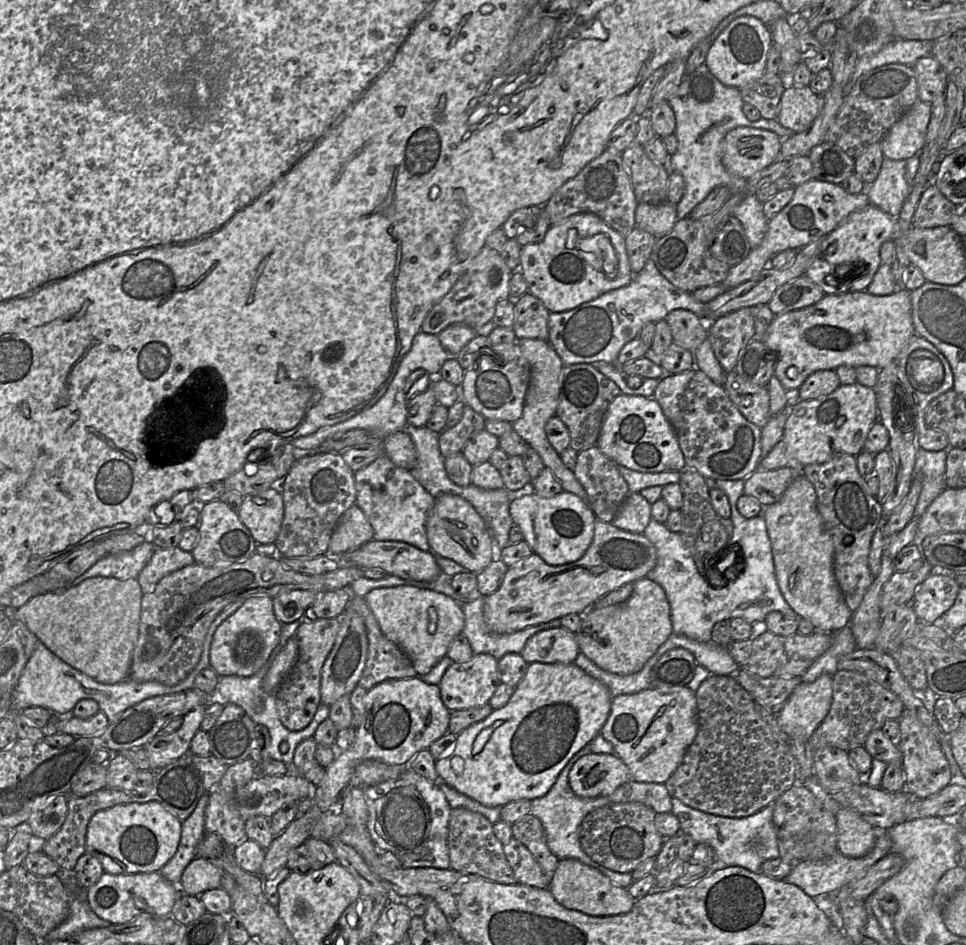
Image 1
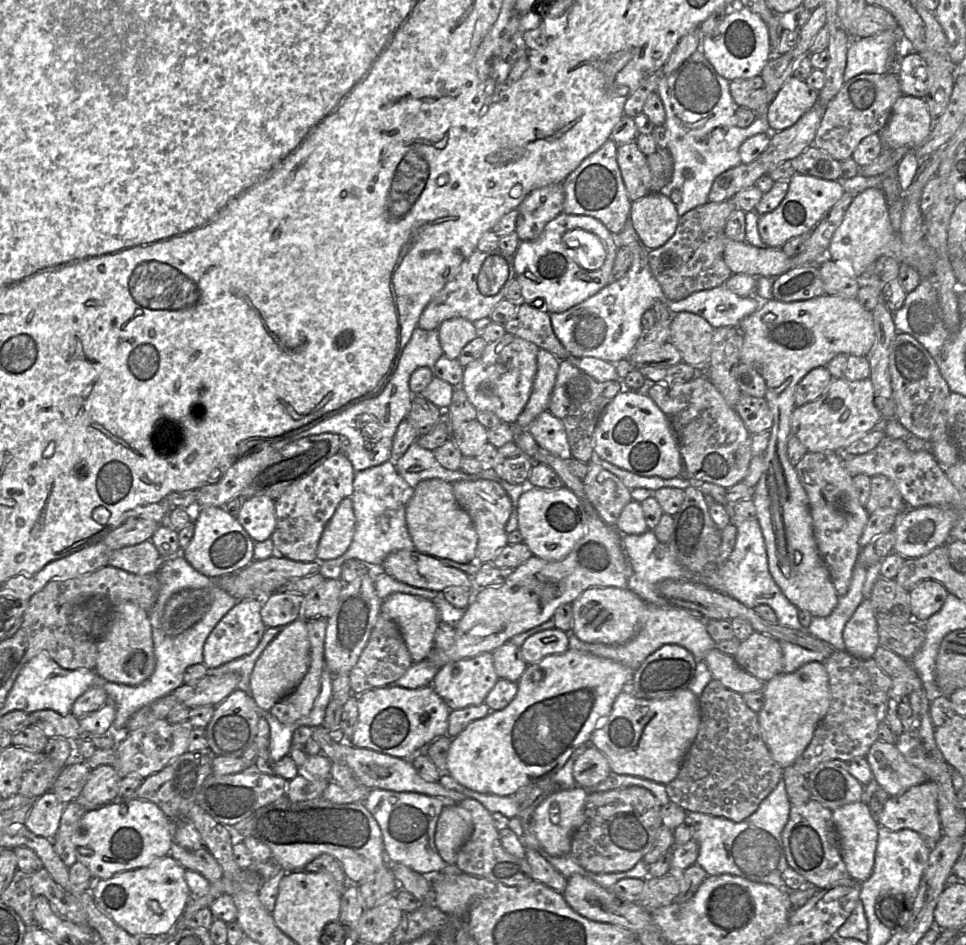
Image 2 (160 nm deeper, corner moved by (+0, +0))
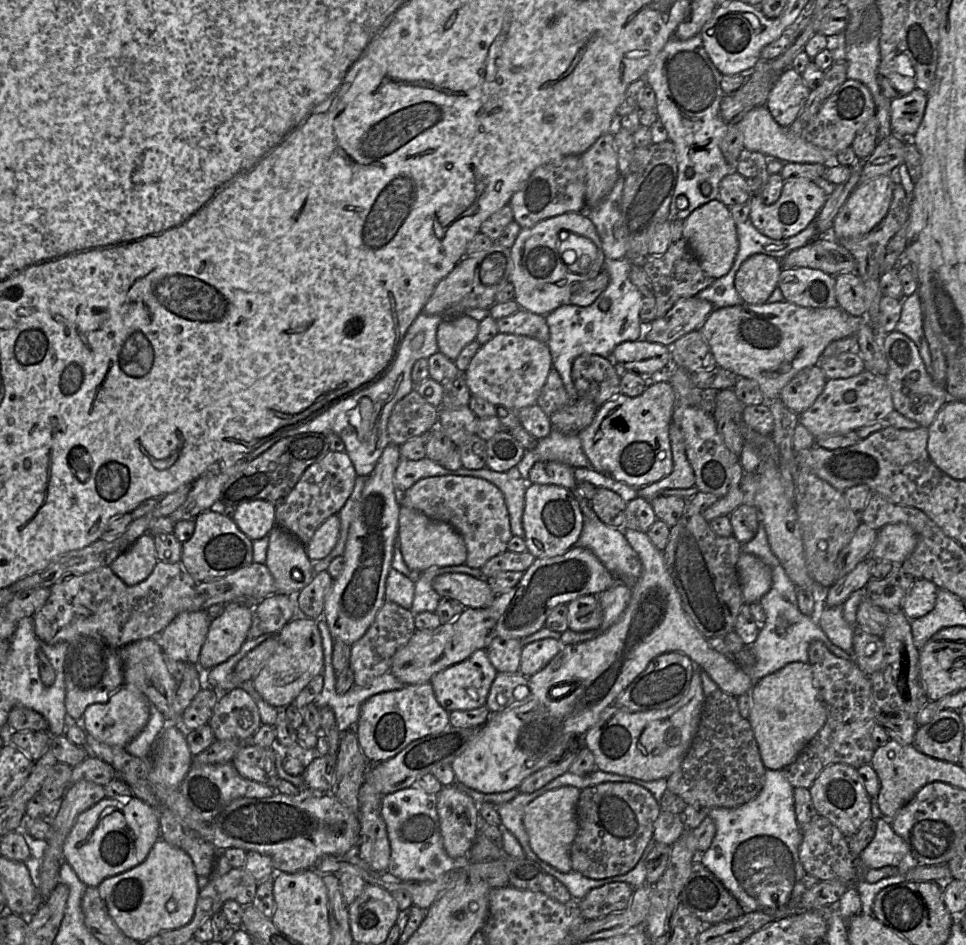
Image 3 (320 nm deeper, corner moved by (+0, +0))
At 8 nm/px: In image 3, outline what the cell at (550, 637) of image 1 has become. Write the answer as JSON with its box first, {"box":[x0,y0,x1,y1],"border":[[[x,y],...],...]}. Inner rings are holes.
{"box":[519,638,563,677],"border":[[[544,638],[522,647],[519,672],[531,677],[543,669],[563,648],[560,641]]]}

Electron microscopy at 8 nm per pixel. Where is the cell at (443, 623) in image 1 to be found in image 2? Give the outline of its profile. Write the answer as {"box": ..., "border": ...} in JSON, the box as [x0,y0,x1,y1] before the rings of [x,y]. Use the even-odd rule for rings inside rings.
{"box":[380,593,440,663],"border":[[[393,593],[382,600],[380,614],[385,614],[397,624],[413,663],[427,659],[435,646],[434,636],[440,622],[437,607],[432,601],[411,594]]]}

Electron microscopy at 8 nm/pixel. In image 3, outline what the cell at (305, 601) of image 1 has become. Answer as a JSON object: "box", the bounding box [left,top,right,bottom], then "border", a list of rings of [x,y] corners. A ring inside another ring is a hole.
{"box":[247,593,297,639],"border":[[[273,593],[261,600],[253,609],[247,639],[255,639],[262,634],[276,635],[297,614],[294,597]]]}

